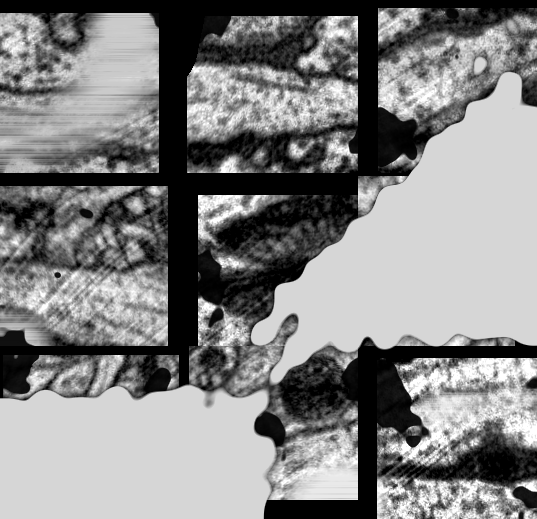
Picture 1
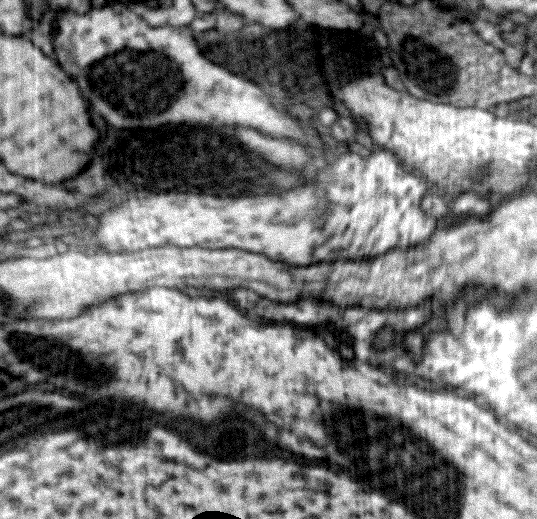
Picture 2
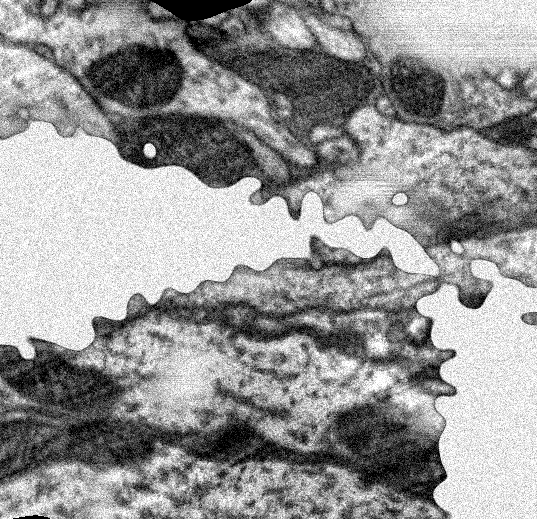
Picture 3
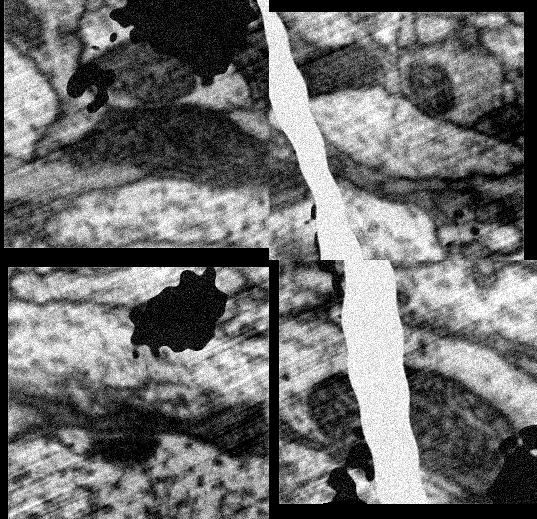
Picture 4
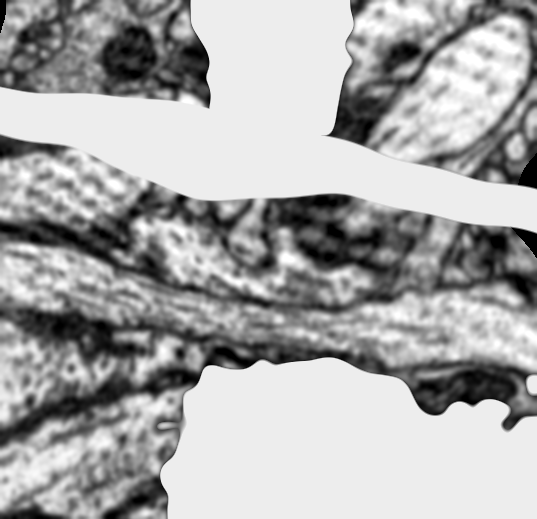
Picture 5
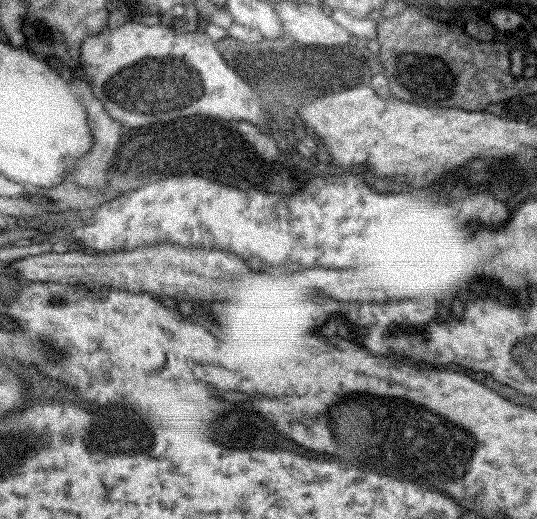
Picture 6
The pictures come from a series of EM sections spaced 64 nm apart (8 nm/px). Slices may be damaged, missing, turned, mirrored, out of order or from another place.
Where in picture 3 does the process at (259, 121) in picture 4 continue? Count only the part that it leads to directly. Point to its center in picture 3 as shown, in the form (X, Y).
(276, 167)

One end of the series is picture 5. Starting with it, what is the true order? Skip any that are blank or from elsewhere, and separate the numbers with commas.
5, 1, 3, 2, 6, 4

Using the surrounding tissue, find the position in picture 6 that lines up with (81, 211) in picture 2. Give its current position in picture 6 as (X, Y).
(79, 212)

